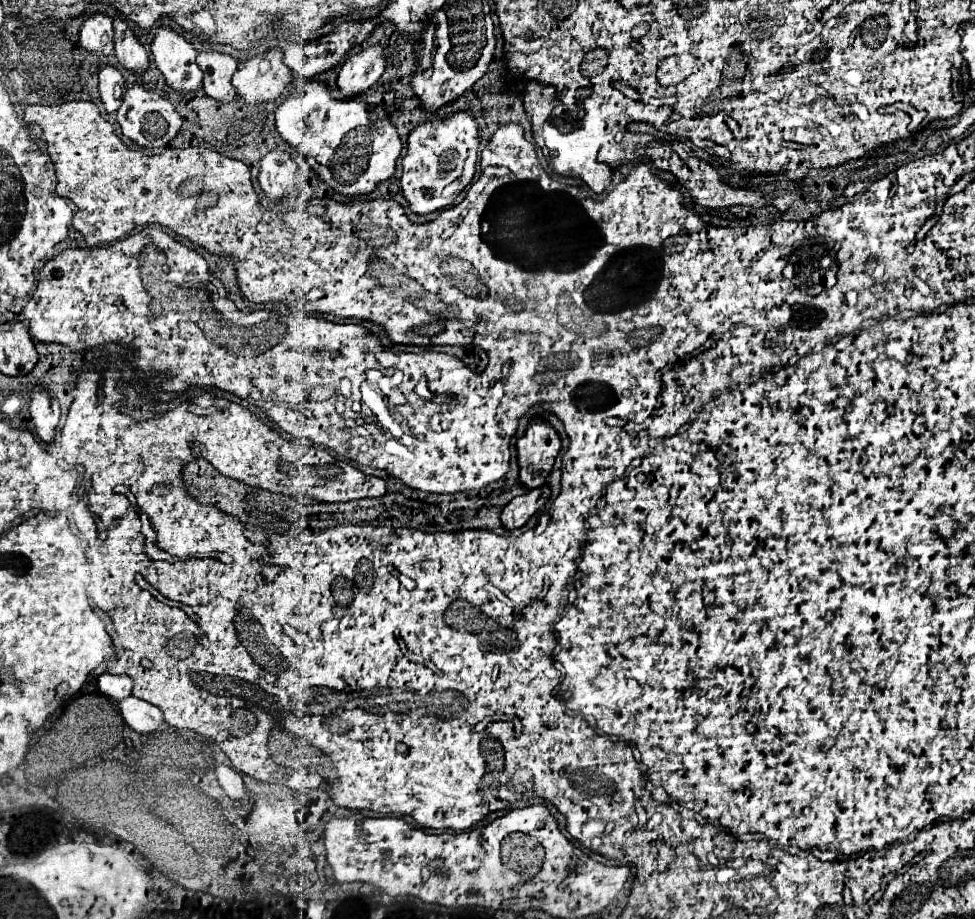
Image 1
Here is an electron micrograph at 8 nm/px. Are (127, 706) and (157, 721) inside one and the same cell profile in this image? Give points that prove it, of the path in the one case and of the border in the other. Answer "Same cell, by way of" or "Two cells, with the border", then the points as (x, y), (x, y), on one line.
Same cell, by way of (155, 724)

